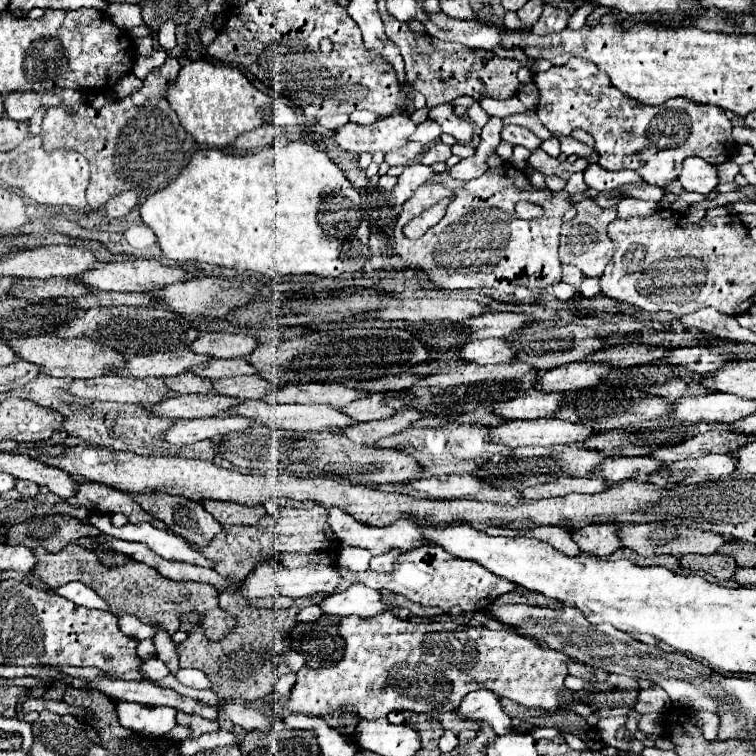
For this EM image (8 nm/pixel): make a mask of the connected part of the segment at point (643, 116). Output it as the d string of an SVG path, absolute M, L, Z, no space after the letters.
M570 59L562 67L550 67L544 73L534 75L534 83L540 89L540 103L536 107L536 113L542 121L542 125L554 133L554 135L570 135L574 127L584 129L590 133L596 141L596 153L600 155L598 165L606 171L622 171L632 169L636 171L646 183L656 185L660 189L666 189L674 179L678 179L682 161L686 157L702 157L712 165L720 165L732 157L734 151L734 139L732 139L732 125L730 119L724 115L720 107L712 105L698 105L688 103L686 99L670 99L668 103L662 103L660 107L648 107L642 103L636 103L636 99L622 95L608 79L606 73L602 73L592 61L586 59Z

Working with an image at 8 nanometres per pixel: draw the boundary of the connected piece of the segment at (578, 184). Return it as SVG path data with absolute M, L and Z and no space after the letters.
M574 173L568 181L566 181L566 187L564 187L570 195L574 195L574 193L584 193L586 189L588 189L588 185L584 183L584 177L582 177L582 173Z

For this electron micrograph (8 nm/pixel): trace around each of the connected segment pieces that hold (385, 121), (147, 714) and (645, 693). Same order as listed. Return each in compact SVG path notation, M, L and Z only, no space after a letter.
M396 111L388 117L374 121L372 125L346 123L336 131L334 139L342 149L352 153L388 153L408 143L408 137L414 133L414 129L416 125L412 123L412 119L406 113Z
M118 703L118 717L122 727L140 731L146 735L162 737L176 727L176 709L172 707L148 707L140 703Z
M660 687L642 689L638 693L638 699L636 699L636 713L644 715L644 713L650 713L650 711L664 711L668 703L670 703L670 699Z

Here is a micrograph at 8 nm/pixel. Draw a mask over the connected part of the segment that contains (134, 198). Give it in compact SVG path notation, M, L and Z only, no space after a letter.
M126 191L126 193L110 199L110 203L106 205L106 215L110 219L124 219L136 205L138 205L138 193Z

